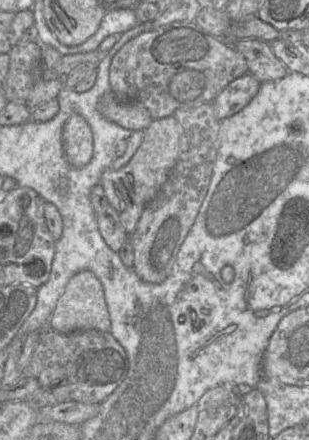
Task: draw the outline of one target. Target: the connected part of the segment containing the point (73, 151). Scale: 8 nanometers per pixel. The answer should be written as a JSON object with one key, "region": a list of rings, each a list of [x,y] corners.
{"region":[[[72,114],[67,119],[63,127],[62,141],[66,159],[71,166],[81,168],[91,161],[93,134],[84,117]]]}

